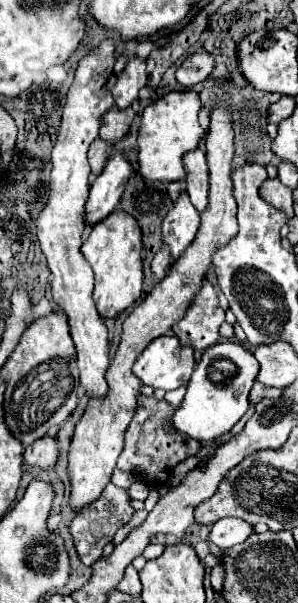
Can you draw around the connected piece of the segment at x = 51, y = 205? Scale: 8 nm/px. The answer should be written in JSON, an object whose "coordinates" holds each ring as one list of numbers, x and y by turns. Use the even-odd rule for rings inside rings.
{"coordinates":[[110,40,102,42,98,50,84,56,78,64,76,78,68,90,60,132,52,150,52,172,50,172,50,190,44,208,36,218,36,236,40,242,40,250,48,260,48,268,52,272,52,294,58,302,60,310,66,312,70,334,78,352,78,368,80,368,80,384,84,394,92,400,104,400,108,394,106,372,110,366,110,340,104,318,96,310,92,302,92,286,94,274,88,266,86,258,80,252,84,236,88,232,86,222,86,202,90,192,90,164,86,160,88,146,94,142,100,130,100,118,114,106,110,86,114,86,114,44]]}

